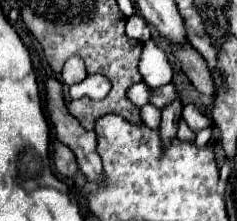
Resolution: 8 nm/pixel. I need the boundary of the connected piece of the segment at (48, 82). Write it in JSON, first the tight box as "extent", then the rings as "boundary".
{"extent":[44,77,102,181],"boundary":[[[54,77],[44,79],[44,87],[46,87],[46,109],[50,121],[54,123],[56,139],[72,149],[72,153],[78,159],[78,167],[88,181],[100,181],[102,163],[100,157],[96,155],[94,131],[86,131],[84,127],[80,127],[80,123],[68,113],[64,105],[64,85],[58,79]]]}

